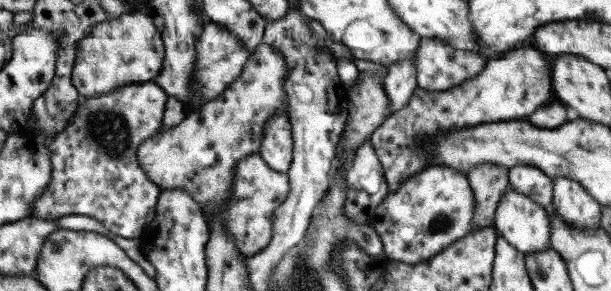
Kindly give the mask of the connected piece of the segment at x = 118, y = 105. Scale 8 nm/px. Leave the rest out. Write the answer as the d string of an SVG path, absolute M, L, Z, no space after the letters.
M156 81L123 86L115 92L85 98L82 108L73 116L73 122L48 146L53 165L51 184L47 186L47 192L34 202L31 216L45 220L71 215L92 216L115 234L141 238L156 217L163 191L142 167L139 150L146 140L163 128L169 100L169 94Z

